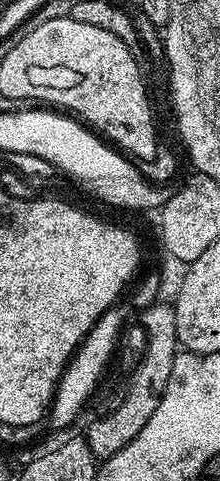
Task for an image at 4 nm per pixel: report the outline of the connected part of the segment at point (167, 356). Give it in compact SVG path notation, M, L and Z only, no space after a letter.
M159 301L154 310L149 313L144 310L140 312L139 323L145 326L145 352L142 353L141 360L138 361L137 368L133 371L133 376L124 388L129 392L129 399L120 396L117 405L121 411L118 411L116 407L112 408L117 415L110 410L104 417L93 419L97 427L93 427L91 441L96 447L95 453L100 460L110 459L112 455L119 453L119 449L123 449L134 439L139 429L147 425L151 413L155 413L161 400L161 394L165 392L165 386L171 377L171 365L179 354L177 313L174 304L167 302L169 301Z

